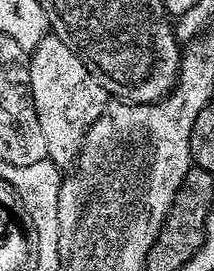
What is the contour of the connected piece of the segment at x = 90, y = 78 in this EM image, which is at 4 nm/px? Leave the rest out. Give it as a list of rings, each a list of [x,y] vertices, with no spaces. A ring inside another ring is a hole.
[[[47,36],[37,45],[36,50],[32,51],[29,60],[29,79],[31,80],[35,108],[39,116],[39,128],[43,128],[43,136],[47,140],[48,161],[56,164],[58,168],[74,165],[86,134],[90,133],[102,121],[111,102],[109,91],[98,80],[97,75],[87,65],[84,57],[74,47],[73,50],[63,39]]]

